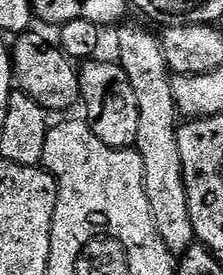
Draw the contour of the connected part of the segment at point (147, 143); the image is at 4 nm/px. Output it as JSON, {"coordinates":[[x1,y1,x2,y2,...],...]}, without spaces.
{"coordinates":[[125,28,117,36,117,52,121,69,131,78,131,87,139,102,139,134,135,151,143,158,143,190,147,190,147,203,151,206,151,218,155,218,155,230,163,238,163,246,180,258,195,243,191,226,191,210,187,206,187,186,183,174,183,158,179,158,177,129,179,113,173,93,173,76,163,58,161,41,145,28]]}

